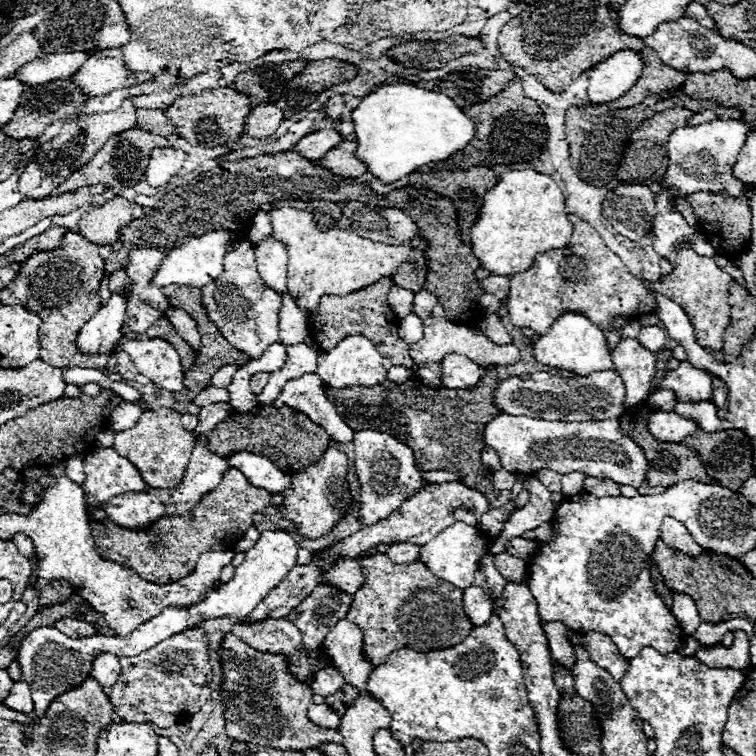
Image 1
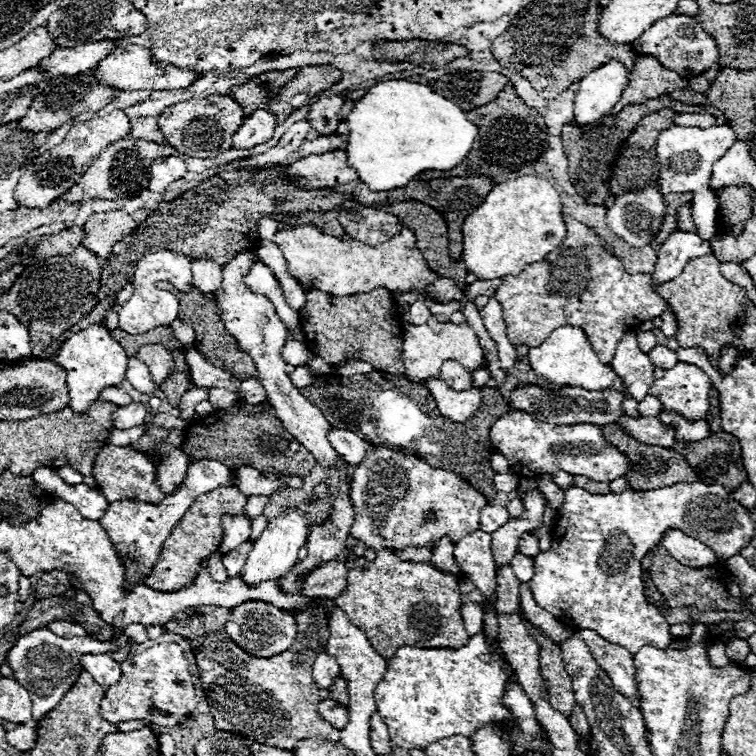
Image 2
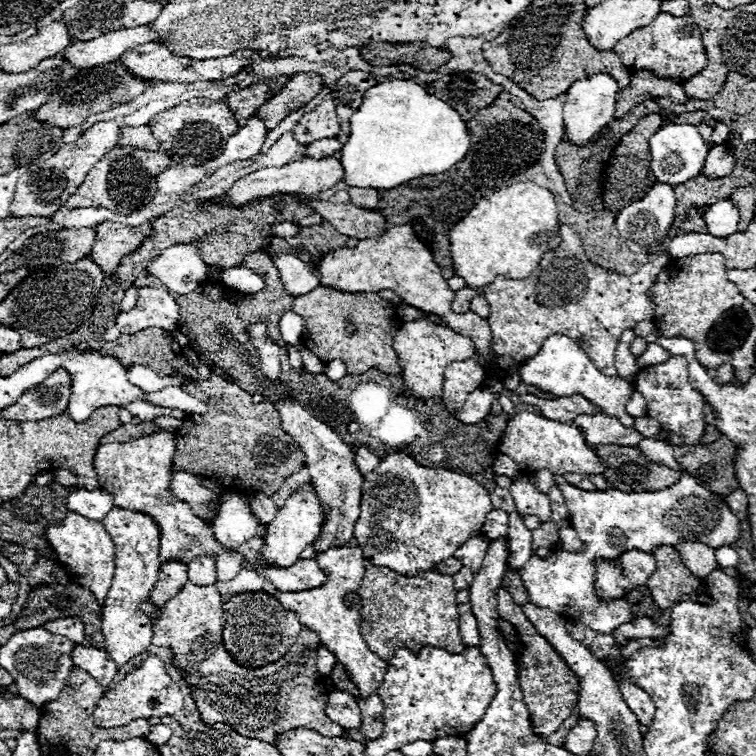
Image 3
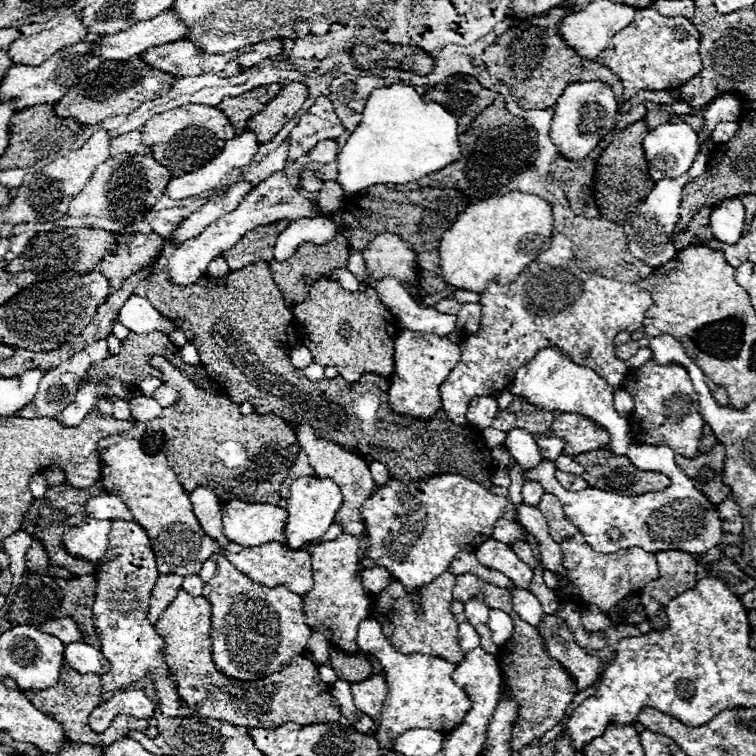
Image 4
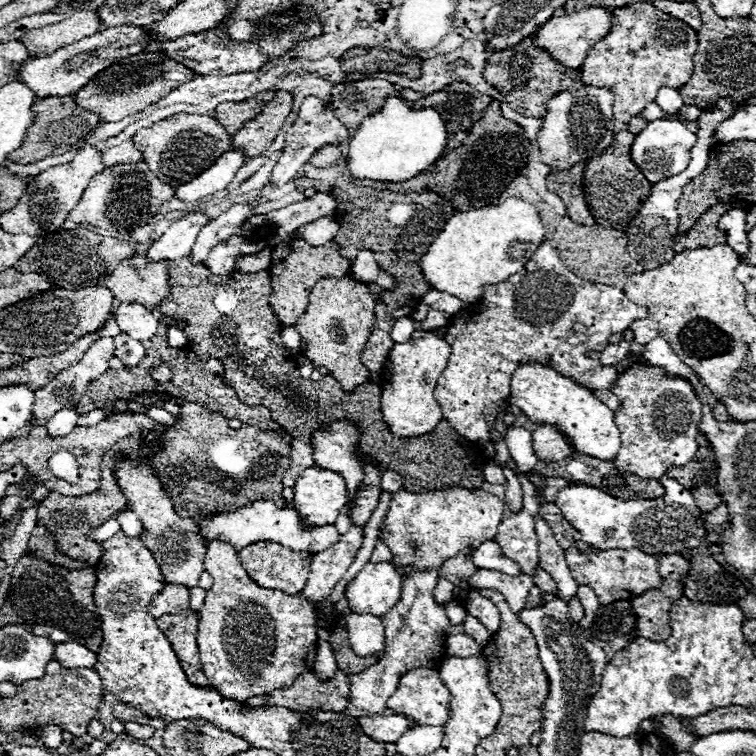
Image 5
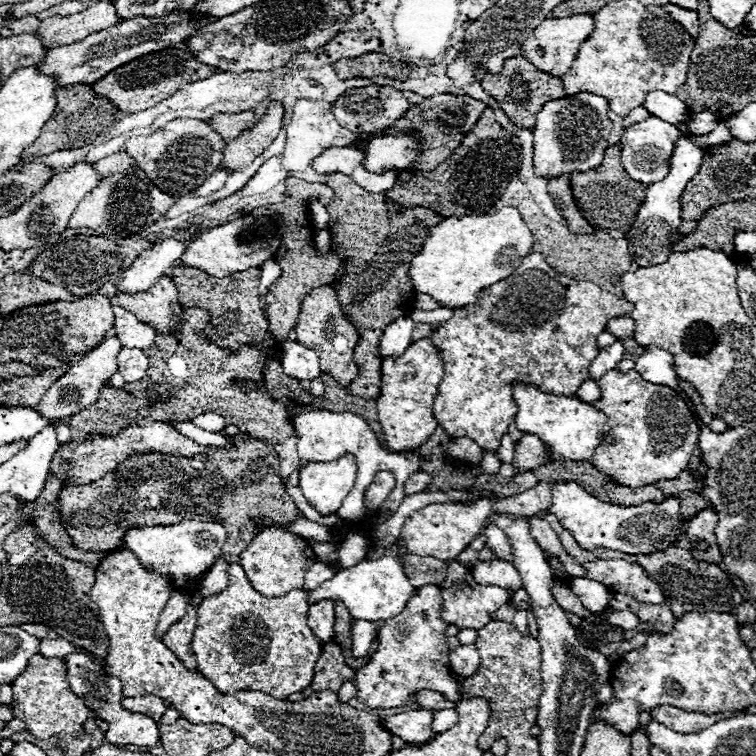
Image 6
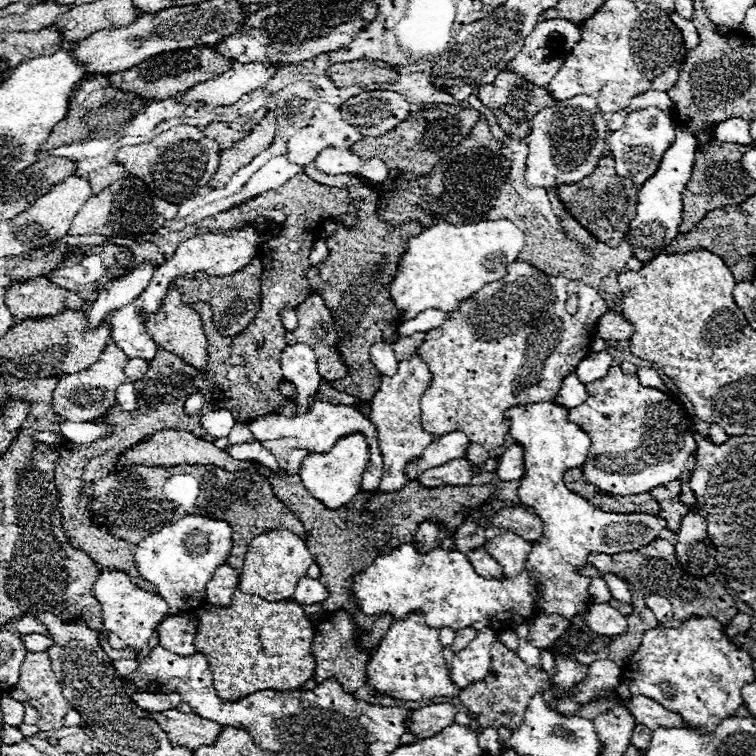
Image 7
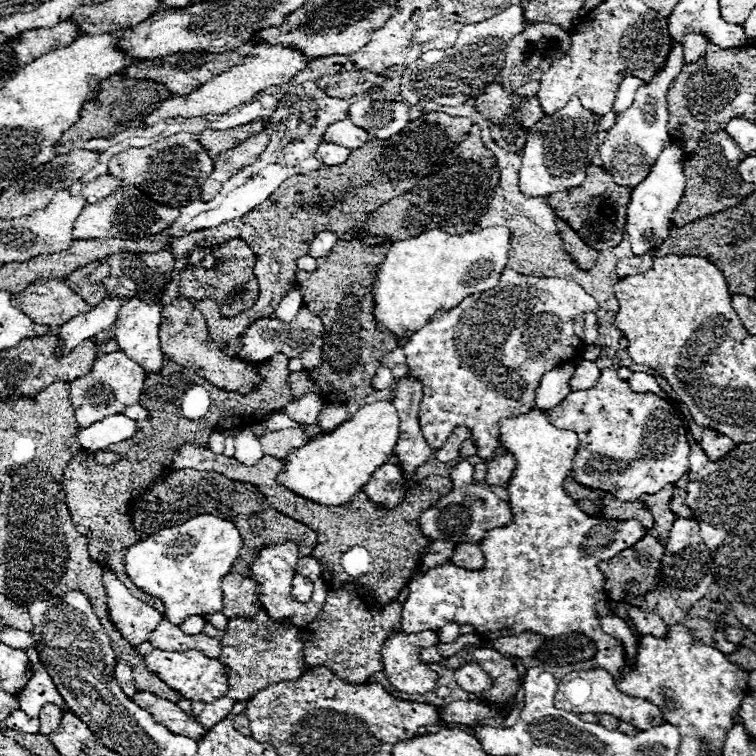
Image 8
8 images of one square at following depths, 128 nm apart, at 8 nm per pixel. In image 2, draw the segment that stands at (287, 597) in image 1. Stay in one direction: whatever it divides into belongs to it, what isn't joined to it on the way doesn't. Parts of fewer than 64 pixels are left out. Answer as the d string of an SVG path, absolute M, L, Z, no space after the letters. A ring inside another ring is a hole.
M342 478L340 482L340 492L336 496L336 500L332 500L332 520L326 522L324 526L318 526L318 528L312 528L310 536L308 536L308 556L298 562L288 574L284 574L278 584L280 588L286 592L286 594L302 594L302 584L300 584L300 576L312 572L314 568L318 568L320 564L324 562L332 562L340 556L340 552L346 548L346 538L350 536L350 528L352 528L352 522L354 522L354 508L350 504L350 496L348 496L348 484L346 480Z

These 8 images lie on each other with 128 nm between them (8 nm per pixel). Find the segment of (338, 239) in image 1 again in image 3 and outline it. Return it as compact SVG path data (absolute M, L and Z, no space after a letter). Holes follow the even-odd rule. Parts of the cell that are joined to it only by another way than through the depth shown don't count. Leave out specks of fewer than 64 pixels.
M408 224L394 226L382 238L360 240L356 248L346 248L346 246L336 248L318 260L312 260L306 250L298 250L298 258L318 272L320 286L334 288L348 294L378 292L378 290L396 292L400 298L404 298L406 304L412 304L424 312L442 316L454 332L464 332L466 336L472 336L472 342L476 344L480 352L480 358L478 358L480 364L484 364L490 358L492 330L488 322L472 311L456 314L450 310L450 304L454 300L454 290L450 290L448 280L444 280L444 276L440 274L440 268L432 260L430 250L418 240L412 226Z

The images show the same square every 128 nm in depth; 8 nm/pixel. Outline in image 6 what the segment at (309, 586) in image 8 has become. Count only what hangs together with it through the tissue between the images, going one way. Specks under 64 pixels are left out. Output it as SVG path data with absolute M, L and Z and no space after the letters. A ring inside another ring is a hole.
M388 546L386 556L382 556L380 560L362 560L360 564L336 574L332 580L328 580L328 582L320 584L316 590L308 592L310 604L316 604L316 602L320 602L324 598L340 600L340 602L344 602L344 606L348 608L352 618L372 620L372 622L388 620L388 618L400 614L404 604L408 602L408 598L412 596L412 592L416 588L408 584L408 578L402 572L402 564L398 562L398 558L394 554L394 548L400 554L406 554L406 550L400 548L400 546ZM450 560L450 572L448 578L438 584L440 594L444 598L444 620L448 620L448 624L456 624L458 628L484 628L492 618L492 614L508 602L508 594L506 590L498 588L498 586L480 586L474 582L470 570L462 570L462 564L458 560Z

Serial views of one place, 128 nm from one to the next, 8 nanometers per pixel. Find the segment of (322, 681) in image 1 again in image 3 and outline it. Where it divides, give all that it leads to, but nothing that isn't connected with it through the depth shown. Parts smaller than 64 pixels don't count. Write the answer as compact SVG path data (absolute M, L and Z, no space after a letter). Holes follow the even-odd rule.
M320 646L320 648L318 648L318 658L316 658L316 662L318 662L320 674L322 674L322 676L330 676L330 672L332 672L332 668L334 668L334 664L336 664L336 658L332 656L332 652L328 652L324 646Z

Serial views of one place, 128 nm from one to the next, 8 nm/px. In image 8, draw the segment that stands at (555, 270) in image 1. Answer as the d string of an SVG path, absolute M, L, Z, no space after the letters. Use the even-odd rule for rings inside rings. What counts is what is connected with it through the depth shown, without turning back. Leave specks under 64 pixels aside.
M506 268L500 282L492 290L466 296L452 310L434 316L430 324L420 328L404 346L406 364L424 384L420 402L420 428L428 444L436 450L444 444L454 426L466 426L478 448L478 456L488 460L498 448L498 422L502 418L530 412L536 404L536 390L546 372L580 360L586 344L574 334L574 318L584 312L596 312L600 306L582 286L564 278L524 276Z

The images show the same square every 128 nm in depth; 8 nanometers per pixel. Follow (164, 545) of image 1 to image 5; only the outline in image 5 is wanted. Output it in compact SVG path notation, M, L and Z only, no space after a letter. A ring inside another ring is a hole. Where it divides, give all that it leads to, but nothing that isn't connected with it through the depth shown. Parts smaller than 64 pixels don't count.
M164 584L164 588L150 600L150 606L148 606L148 612L154 616L154 618L160 618L164 616L166 612L176 612L178 608L188 608L188 588L182 586L182 584Z

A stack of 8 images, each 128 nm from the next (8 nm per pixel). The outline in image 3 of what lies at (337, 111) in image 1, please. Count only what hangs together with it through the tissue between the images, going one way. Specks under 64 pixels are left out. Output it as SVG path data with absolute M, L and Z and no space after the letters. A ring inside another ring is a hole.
M322 100L312 112L304 114L296 124L294 134L300 144L310 144L312 140L322 140L324 136L338 136L340 122L336 116L334 100Z

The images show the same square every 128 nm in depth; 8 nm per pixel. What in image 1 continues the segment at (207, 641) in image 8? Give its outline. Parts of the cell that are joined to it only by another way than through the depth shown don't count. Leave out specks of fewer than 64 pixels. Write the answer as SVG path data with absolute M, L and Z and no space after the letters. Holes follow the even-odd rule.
M318 584L314 592L288 614L288 620L300 628L304 648L318 650L328 630L346 616L350 604L352 594L342 592L330 584ZM228 634L224 638L222 660L222 698L226 706L226 734L230 738L272 748L296 748L296 752L302 752L304 748L318 748L326 742L344 744L338 730L320 728L308 720L306 710L312 704L314 692L292 678L282 656L258 652L238 636Z

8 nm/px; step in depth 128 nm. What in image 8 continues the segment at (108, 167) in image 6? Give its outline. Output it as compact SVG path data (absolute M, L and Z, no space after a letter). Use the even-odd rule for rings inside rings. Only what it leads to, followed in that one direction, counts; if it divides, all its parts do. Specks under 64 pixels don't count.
M102 174L94 180L90 180L88 184L84 184L82 188L82 196L88 200L88 204L102 200L104 196L108 196L110 192L114 192L120 186L120 180L114 178L112 174Z

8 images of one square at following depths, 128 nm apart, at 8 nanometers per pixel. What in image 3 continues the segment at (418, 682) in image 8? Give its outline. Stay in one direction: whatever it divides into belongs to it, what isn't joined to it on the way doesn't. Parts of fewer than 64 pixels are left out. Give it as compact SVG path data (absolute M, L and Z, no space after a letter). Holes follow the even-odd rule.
M396 452L382 458L378 466L364 476L360 518L354 526L354 538L370 564L388 566L394 572L404 572L406 576L412 576L412 572L432 570L434 564L450 558L452 552L460 544L464 544L464 540L482 534L482 526L490 510L490 494L470 476L444 468L426 468L404 452ZM372 694L368 700L358 700L358 708L362 712L362 734L366 740L376 740L382 736L384 720L382 720L382 700L378 694Z

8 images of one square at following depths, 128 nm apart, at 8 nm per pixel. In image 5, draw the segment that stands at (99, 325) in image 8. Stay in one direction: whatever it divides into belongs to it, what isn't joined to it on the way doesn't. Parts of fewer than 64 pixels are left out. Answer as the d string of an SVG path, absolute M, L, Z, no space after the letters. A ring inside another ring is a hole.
M192 212L174 222L150 248L150 260L178 260L192 252L192 246L200 230L208 224L208 216L202 212Z

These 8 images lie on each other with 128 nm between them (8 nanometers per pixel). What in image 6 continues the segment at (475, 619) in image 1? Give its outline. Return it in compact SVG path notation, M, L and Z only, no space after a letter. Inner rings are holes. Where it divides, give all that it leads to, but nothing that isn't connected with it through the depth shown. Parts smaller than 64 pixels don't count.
M458 644L456 648L450 650L450 666L456 674L460 676L472 676L476 672L476 668L480 664L480 654L478 654L478 648L474 644Z

